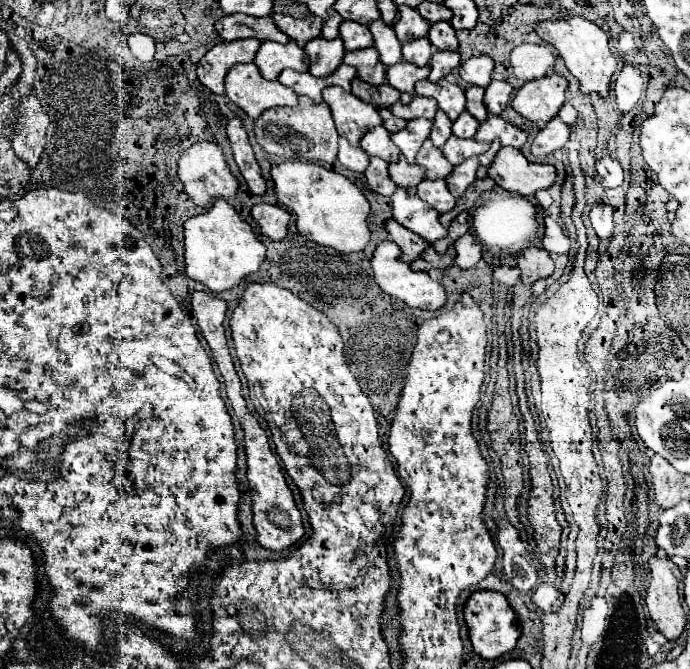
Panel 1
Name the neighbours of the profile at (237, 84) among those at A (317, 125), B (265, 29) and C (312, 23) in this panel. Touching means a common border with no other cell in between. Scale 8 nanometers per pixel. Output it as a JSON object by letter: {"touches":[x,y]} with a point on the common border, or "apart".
{"A":{"touches":[278,106]},"B":"apart","C":"apart"}

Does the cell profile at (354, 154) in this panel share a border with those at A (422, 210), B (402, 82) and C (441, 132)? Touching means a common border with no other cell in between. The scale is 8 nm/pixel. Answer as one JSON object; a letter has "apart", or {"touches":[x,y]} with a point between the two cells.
{"A":"apart","B":"apart","C":"apart"}

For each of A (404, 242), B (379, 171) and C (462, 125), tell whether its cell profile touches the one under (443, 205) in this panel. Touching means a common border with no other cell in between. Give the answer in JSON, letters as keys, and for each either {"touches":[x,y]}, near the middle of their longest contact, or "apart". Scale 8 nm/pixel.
{"A":"apart","B":"apart","C":"apart"}

